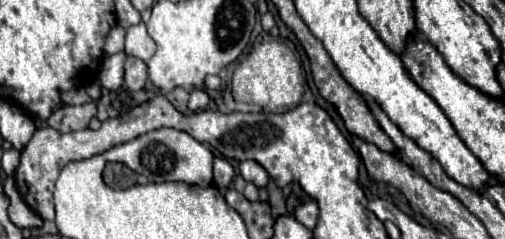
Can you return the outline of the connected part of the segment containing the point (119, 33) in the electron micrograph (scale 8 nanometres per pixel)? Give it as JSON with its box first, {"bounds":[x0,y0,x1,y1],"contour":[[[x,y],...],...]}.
{"bounds":[104,22,126,56],"contour":[[[116,22],[106,36],[106,44],[104,44],[104,54],[106,56],[124,50],[124,34],[126,34],[126,30]]]}

